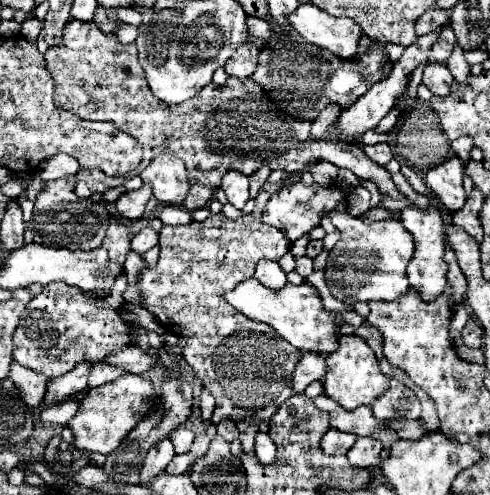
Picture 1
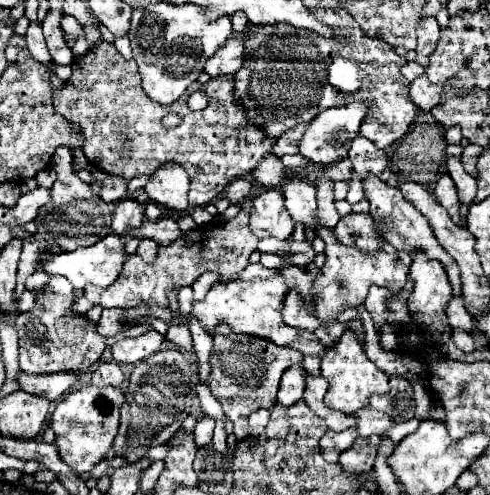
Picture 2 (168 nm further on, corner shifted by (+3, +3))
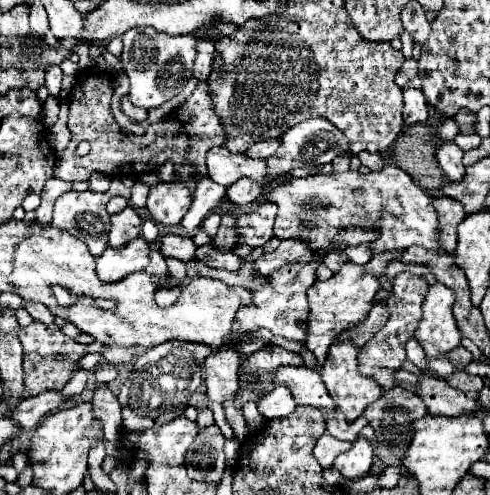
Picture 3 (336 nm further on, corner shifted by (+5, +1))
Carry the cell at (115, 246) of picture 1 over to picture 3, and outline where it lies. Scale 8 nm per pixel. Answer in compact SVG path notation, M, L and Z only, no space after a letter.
M166 233L158 239L158 243L160 243L160 253L164 257L176 257L176 259L182 259L182 261L192 261L194 259L196 245L190 237Z

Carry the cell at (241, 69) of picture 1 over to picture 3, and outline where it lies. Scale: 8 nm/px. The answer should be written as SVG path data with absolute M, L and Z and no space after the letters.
M206 39L202 43L198 43L198 55L196 55L196 61L194 61L194 77L198 81L206 81L210 77L214 59L216 59L214 43L210 43Z

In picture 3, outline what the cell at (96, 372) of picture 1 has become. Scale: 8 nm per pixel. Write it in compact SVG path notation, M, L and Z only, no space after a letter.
M100 363L100 365L96 365L96 367L94 367L92 375L94 375L94 381L96 381L96 383L108 385L110 381L114 381L114 379L116 379L116 375L118 375L118 373L116 373L116 367L114 367L114 365Z

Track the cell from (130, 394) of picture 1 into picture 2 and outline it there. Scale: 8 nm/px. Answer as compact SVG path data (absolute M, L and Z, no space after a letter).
M82 387L74 393L68 393L50 415L50 427L54 429L54 443L60 453L60 459L76 473L88 473L96 463L100 463L106 451L112 447L116 437L120 407L124 403L124 393L118 387Z

